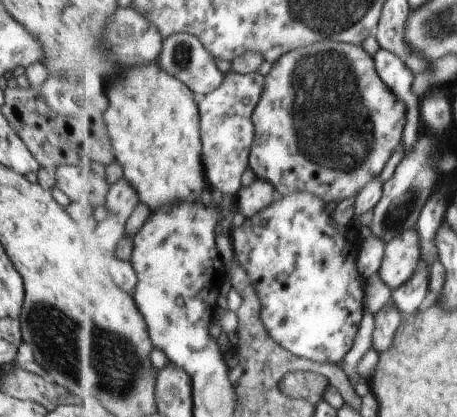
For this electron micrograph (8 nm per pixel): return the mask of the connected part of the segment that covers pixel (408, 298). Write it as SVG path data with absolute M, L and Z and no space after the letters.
M421 262L416 274L403 286L392 291L392 298L404 316L413 315L423 304L427 290L429 290L429 269Z

